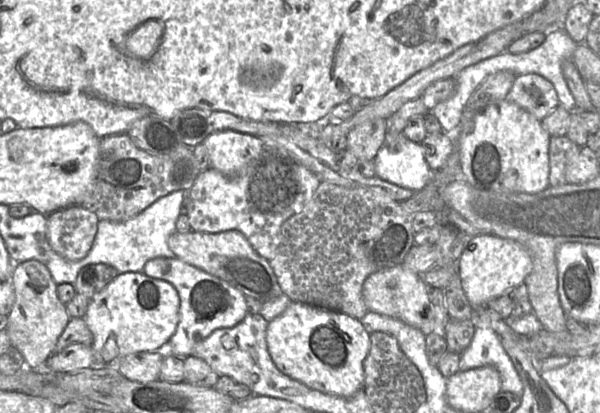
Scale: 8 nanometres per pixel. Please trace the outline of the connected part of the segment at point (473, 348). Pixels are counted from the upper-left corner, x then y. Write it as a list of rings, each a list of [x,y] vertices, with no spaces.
[[[476,328],[469,346],[459,355],[459,357],[459,370],[461,372],[474,368],[491,366],[495,368],[500,375],[501,391],[514,393],[522,397],[523,383],[520,376],[510,357],[505,352],[500,337],[491,328]]]

